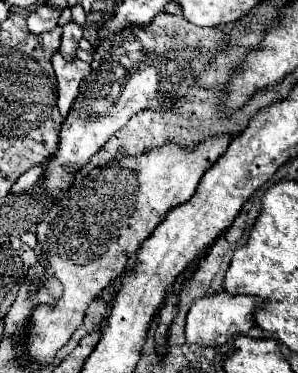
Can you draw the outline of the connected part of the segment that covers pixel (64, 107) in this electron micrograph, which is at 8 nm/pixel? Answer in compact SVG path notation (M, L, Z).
M57 50L53 54L53 70L57 76L57 84L59 84L59 112L61 116L65 116L69 112L69 106L73 104L73 98L77 96L79 90L79 82L89 74L89 64L73 58L73 60L65 60L61 56L61 52Z

